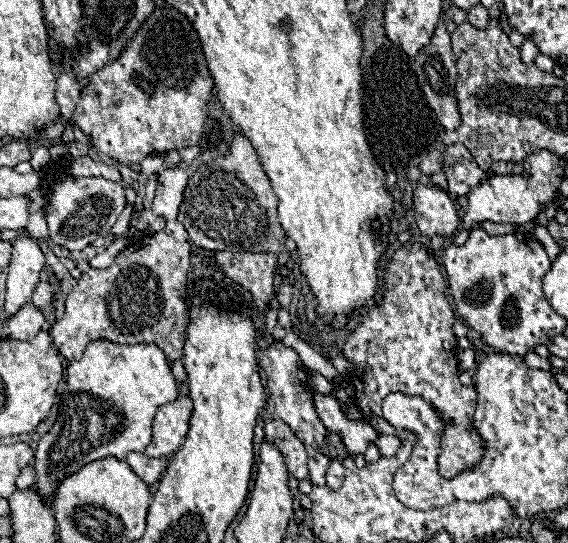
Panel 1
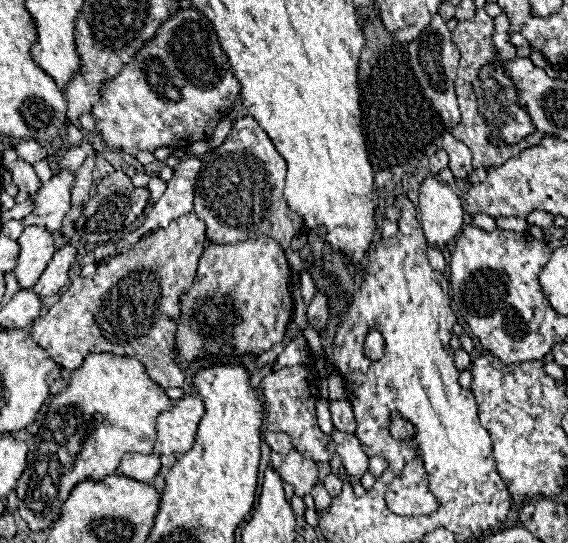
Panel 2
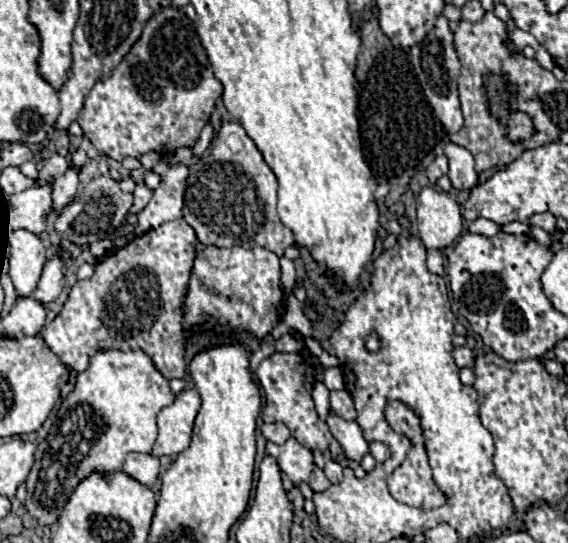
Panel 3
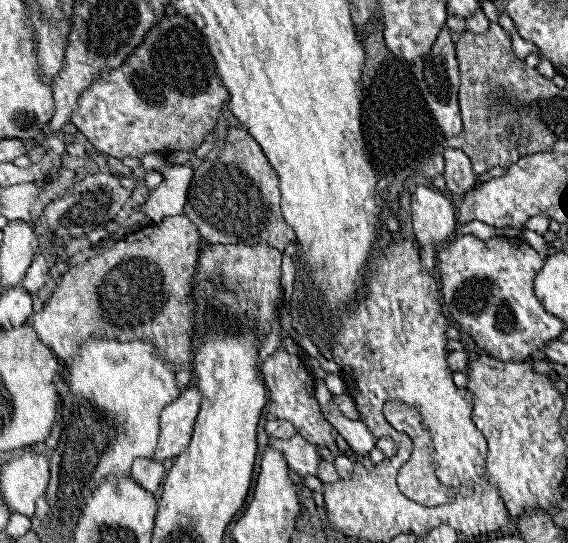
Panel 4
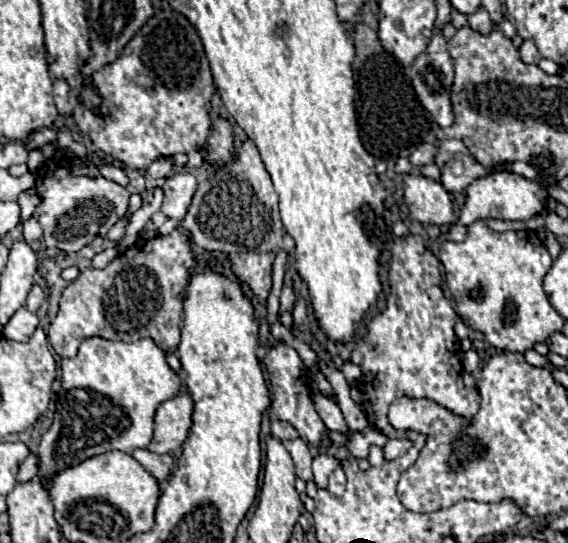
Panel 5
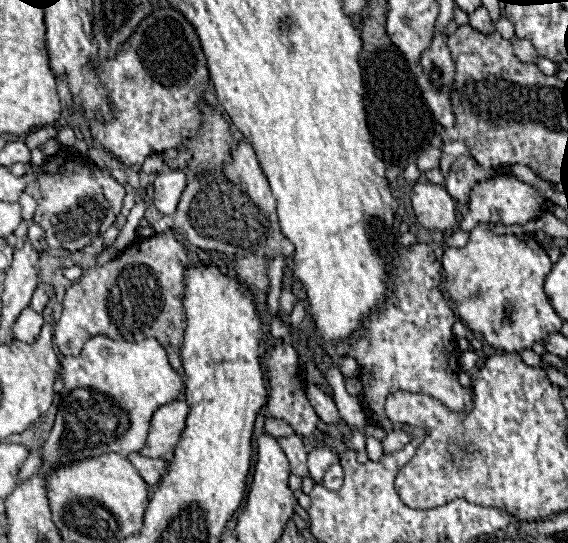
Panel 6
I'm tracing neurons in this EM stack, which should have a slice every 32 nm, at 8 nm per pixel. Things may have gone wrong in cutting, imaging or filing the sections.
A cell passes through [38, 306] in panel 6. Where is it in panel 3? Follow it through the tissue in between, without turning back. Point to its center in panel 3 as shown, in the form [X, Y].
[50, 288]

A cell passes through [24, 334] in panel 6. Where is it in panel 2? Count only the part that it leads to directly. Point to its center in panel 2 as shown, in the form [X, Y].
[22, 311]

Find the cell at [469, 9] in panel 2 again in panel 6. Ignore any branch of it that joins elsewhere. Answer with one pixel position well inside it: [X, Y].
[481, 21]

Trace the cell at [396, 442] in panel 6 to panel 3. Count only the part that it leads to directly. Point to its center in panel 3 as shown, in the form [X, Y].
[380, 452]

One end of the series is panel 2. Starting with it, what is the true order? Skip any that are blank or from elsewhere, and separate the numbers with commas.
2, 3, 4, 1, 5, 6

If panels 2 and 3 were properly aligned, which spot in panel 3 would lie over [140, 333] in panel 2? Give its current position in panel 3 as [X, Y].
[143, 328]

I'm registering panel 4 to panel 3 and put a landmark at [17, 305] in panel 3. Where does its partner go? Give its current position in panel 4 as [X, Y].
[5, 292]

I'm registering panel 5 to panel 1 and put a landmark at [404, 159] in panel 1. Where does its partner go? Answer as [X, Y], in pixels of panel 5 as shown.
[394, 152]

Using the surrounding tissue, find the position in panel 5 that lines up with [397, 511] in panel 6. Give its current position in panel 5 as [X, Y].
[400, 516]

